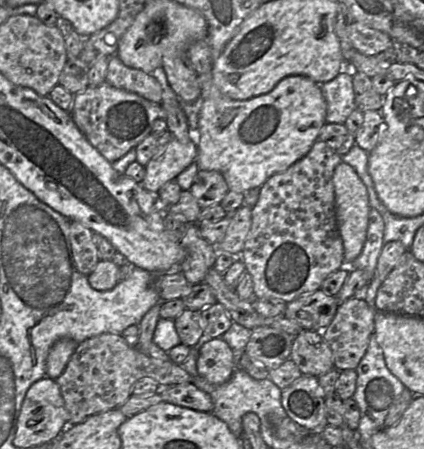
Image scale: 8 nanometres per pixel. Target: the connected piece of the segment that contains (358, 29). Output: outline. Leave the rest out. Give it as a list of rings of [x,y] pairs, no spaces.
[[[356,21],[349,25],[348,36],[354,49],[366,56],[376,56],[397,45],[386,33]]]

